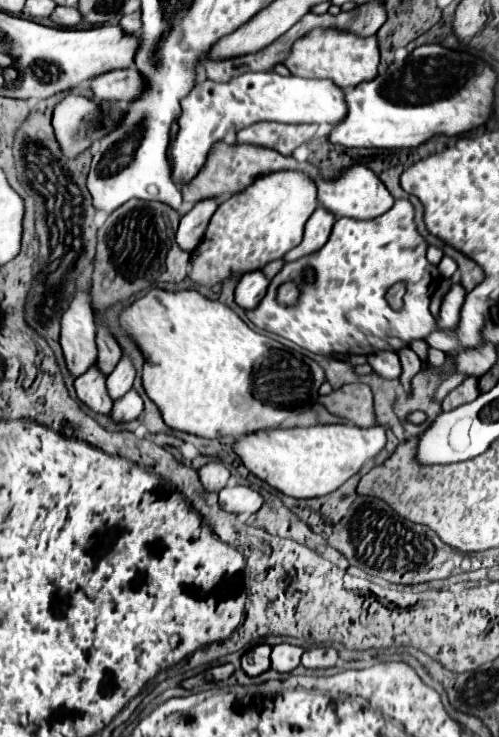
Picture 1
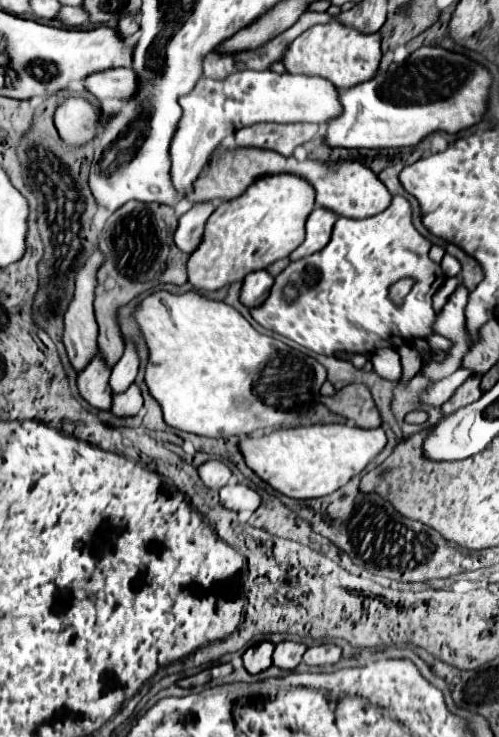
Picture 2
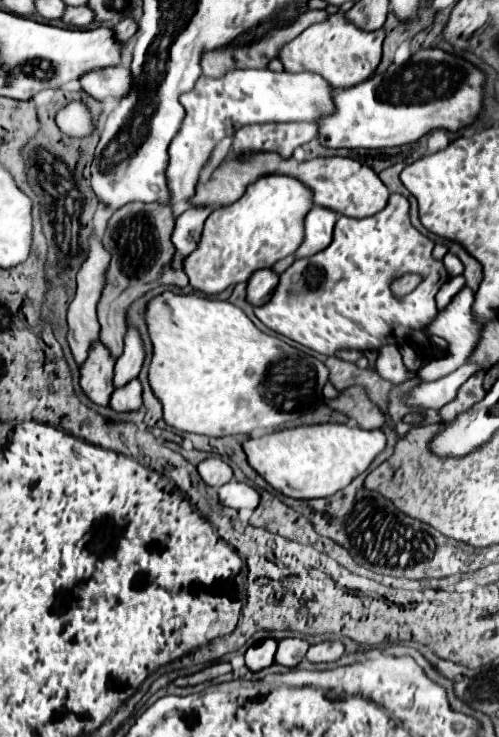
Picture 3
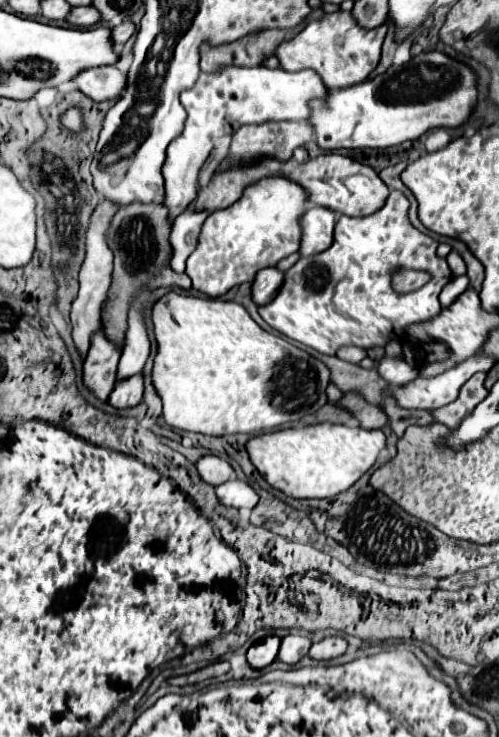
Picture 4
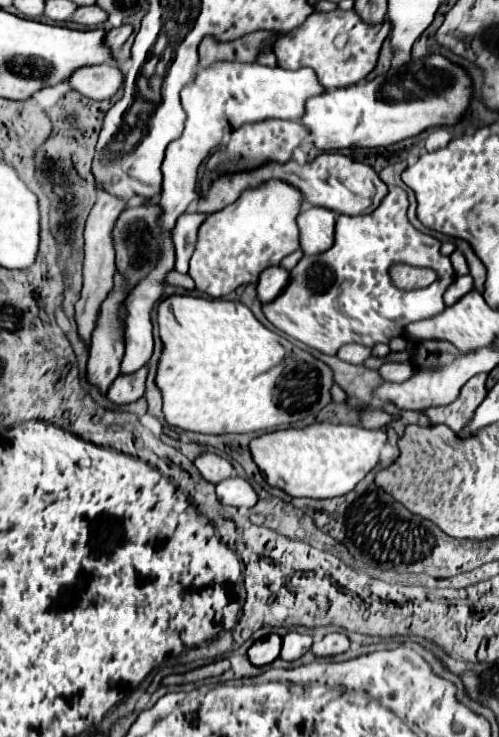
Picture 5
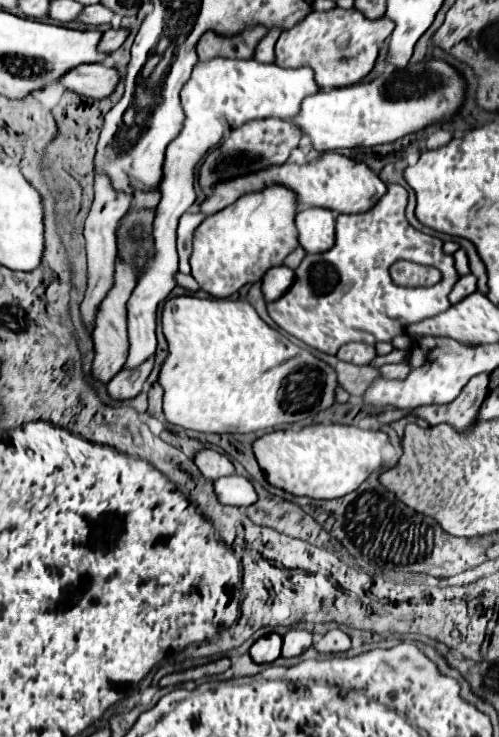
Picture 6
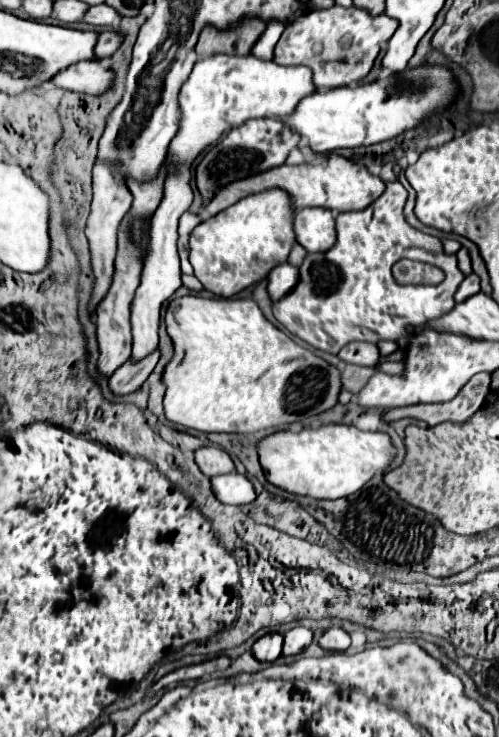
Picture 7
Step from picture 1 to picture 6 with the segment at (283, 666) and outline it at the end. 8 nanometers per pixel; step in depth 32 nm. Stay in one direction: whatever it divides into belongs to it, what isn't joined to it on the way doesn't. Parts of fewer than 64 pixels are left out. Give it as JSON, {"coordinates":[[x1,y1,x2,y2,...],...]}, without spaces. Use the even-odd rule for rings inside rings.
{"coordinates":[[290,630,284,636,282,644,282,658,296,658,304,654,312,646,312,634,306,630]]}

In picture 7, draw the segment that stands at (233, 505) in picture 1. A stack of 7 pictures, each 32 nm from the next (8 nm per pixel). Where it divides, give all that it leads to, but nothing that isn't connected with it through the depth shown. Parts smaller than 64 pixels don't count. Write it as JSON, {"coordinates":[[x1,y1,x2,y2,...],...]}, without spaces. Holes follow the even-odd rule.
{"coordinates":[[238,472,212,478,212,488,214,488,216,498,222,504,244,506,244,504,250,504,256,498,252,482,246,476,238,474]]}

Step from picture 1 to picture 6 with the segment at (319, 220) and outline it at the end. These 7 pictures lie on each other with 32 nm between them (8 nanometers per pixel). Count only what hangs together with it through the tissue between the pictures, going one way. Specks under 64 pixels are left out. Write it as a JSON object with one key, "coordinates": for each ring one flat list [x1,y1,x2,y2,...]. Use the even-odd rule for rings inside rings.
{"coordinates":[[390,184,380,202,366,214,340,214,336,218,336,214,326,208,300,210,296,216,298,240,308,256,304,256,294,270,292,288,288,288,280,300,266,306,276,326,310,348,336,354,338,348,348,342,390,342,382,340,382,336,396,336,404,332,408,324,448,310,448,292,460,278,454,260,442,252,442,240,422,234,408,224,404,214,406,204,408,192,398,184],[396,260,434,266,442,272,442,280,428,288,400,288,388,272]]}

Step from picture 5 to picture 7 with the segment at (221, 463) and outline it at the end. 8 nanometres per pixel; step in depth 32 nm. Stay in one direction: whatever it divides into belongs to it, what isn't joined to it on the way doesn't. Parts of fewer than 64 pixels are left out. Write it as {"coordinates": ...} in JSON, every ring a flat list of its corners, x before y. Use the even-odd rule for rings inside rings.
{"coordinates":[[204,446,196,450,196,464,202,470,204,476,212,478,212,476,220,476,220,474,228,474,234,470,234,462,232,458,214,446]]}

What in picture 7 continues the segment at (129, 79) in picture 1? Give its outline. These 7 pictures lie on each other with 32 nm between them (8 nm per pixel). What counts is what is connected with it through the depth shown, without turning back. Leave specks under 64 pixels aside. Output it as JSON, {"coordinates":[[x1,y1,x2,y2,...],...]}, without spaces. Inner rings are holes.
{"coordinates":[[78,62,54,76,54,84,64,90,74,90,90,96,102,96,112,88,114,72,100,66,100,62]]}

